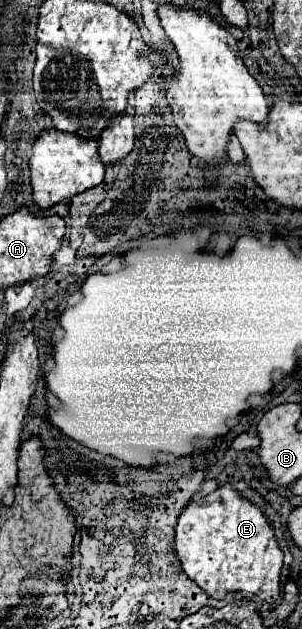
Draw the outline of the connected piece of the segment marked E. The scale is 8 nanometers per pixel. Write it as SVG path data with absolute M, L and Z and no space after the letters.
M222 485L214 493L198 501L192 501L182 511L182 515L178 517L178 525L176 525L174 549L182 563L184 573L214 599L224 599L228 593L234 593L234 591L246 591L246 593L260 597L266 603L280 601L282 551L274 539L272 525L268 523L266 515L260 513L258 507L254 507L248 499L244 499L230 485Z

